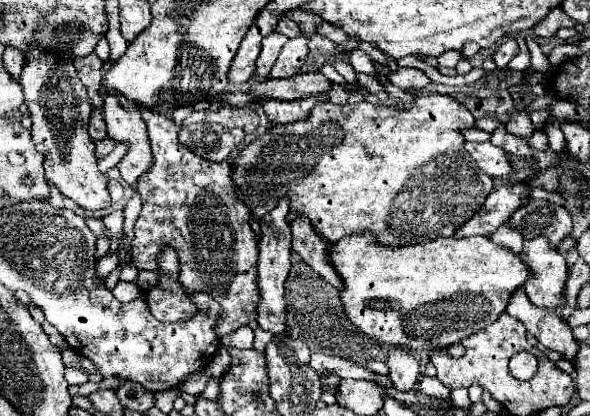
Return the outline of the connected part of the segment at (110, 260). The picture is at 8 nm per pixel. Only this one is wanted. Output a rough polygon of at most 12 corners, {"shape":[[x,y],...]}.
{"shape":[[107,254],[95,266],[97,278],[105,280],[117,268],[117,254]]}

